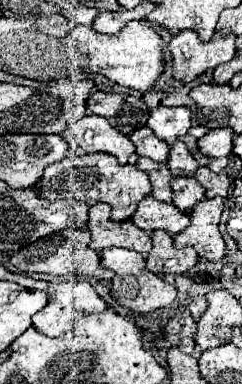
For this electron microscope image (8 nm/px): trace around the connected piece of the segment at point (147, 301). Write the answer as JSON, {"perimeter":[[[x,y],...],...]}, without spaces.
{"perimeter":[[[109,248],[109,250],[103,250],[101,252],[101,264],[109,270],[115,272],[113,276],[113,286],[111,286],[111,294],[113,298],[127,306],[129,310],[133,312],[141,312],[141,314],[147,314],[151,310],[157,310],[157,308],[165,308],[169,306],[175,296],[177,296],[177,288],[167,284],[165,280],[161,280],[157,274],[149,272],[145,268],[145,258],[133,250],[127,250],[127,248]]]}

